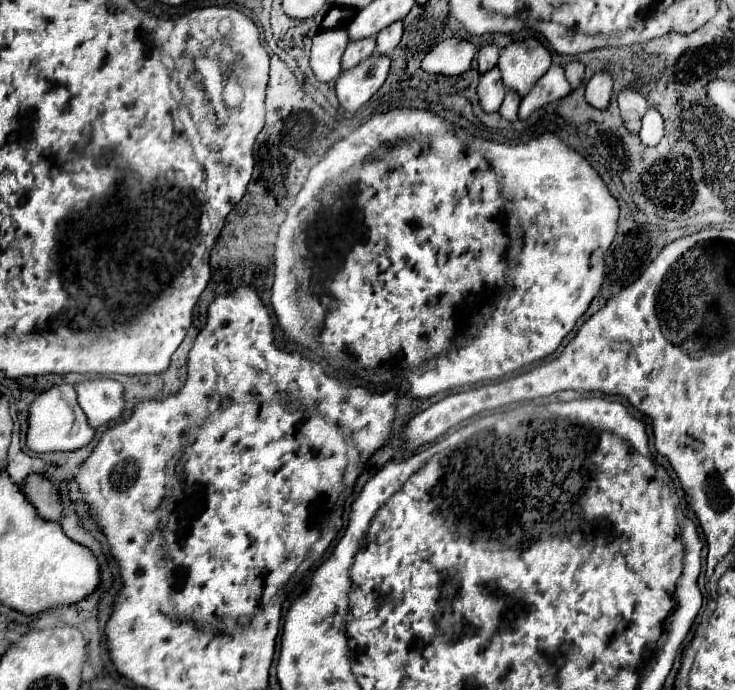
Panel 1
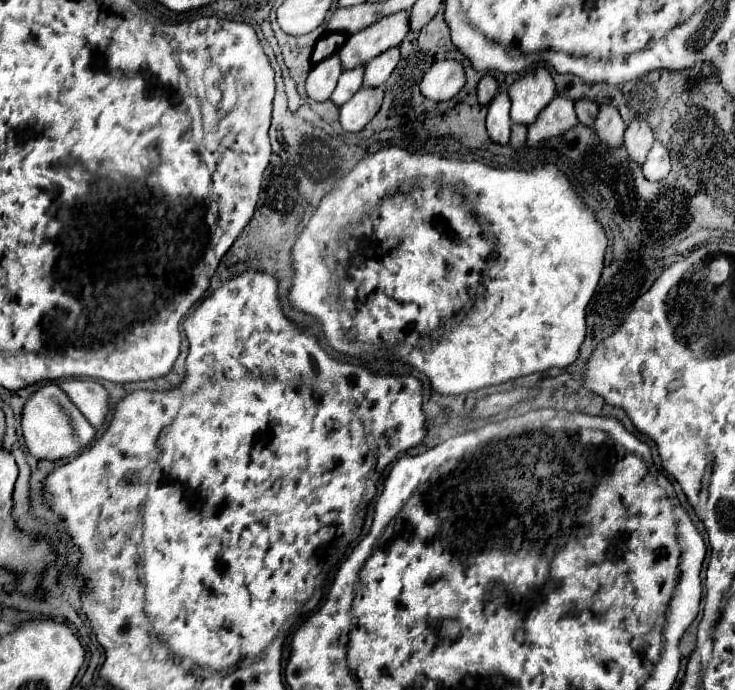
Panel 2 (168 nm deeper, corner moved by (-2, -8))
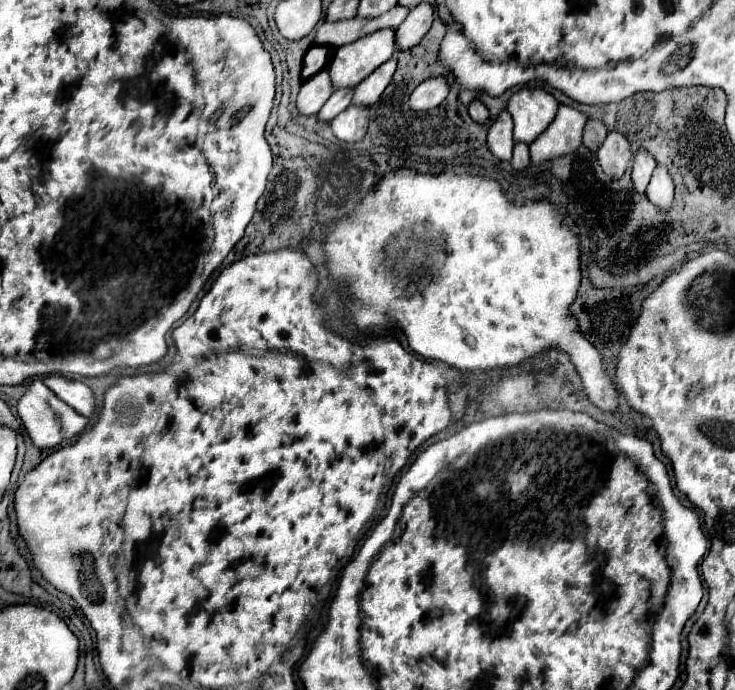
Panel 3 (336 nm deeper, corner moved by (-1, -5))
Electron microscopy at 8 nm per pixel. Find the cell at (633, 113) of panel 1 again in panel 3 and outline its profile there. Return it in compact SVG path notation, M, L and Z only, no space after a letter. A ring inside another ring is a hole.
M642 151L642 153L638 153L634 157L632 181L634 181L634 191L638 191L640 195L644 195L644 191L646 191L646 187L650 183L650 177L652 177L654 167L656 167L656 161L646 151Z

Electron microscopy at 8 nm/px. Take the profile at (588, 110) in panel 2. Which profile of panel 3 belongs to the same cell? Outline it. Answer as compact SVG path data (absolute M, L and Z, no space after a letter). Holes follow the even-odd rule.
M588 119L586 129L584 129L584 145L586 145L586 149L596 153L598 147L602 145L602 139L606 139L606 135L608 135L608 129L600 121Z

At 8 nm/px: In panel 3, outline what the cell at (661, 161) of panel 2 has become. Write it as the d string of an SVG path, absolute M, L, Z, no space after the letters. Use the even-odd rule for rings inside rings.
M662 165L656 167L656 171L654 171L652 179L650 179L646 197L648 197L650 203L654 203L660 211L670 211L672 201L674 201L674 183L672 183L670 173L668 173L666 167L662 167Z

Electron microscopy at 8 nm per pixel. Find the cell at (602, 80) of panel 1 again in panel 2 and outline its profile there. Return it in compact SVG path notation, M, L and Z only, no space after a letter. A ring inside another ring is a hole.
M599 106L599 112L595 116L595 130L601 142L607 146L619 146L623 142L625 122L621 120L619 112L613 106Z

